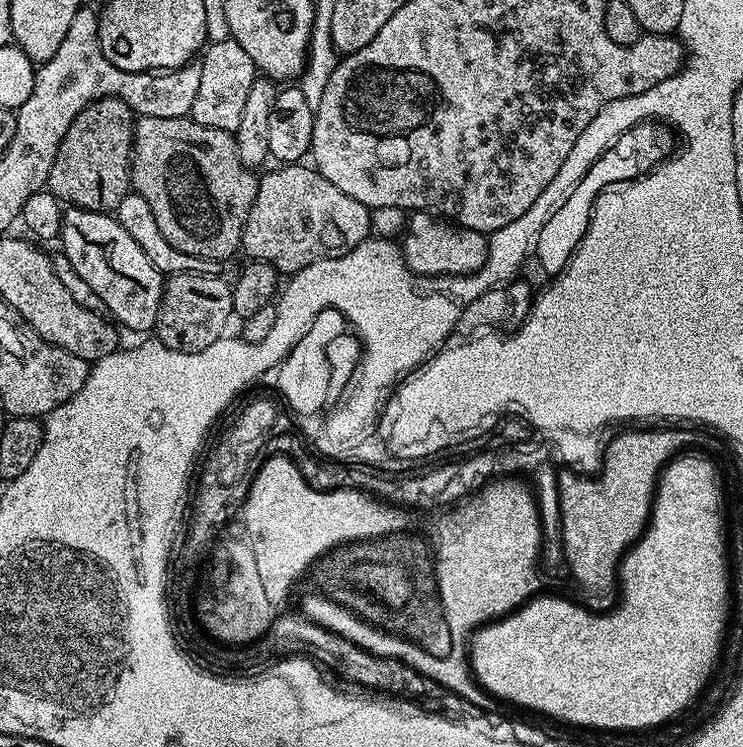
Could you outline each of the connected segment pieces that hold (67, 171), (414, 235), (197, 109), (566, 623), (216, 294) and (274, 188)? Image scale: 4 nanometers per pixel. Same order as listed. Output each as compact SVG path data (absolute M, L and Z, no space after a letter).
M107 96L86 106L86 110L74 118L58 146L54 166L50 166L47 191L73 208L115 213L118 202L122 202L132 183L133 127L131 106L117 96Z
M420 210L407 217L407 229L402 236L402 251L409 268L420 276L464 276L478 271L486 262L488 236Z
M229 38L209 43L203 49L199 66L202 78L198 81L198 94L194 97L190 116L207 128L235 133L238 122L242 122L242 109L250 95L250 86L254 86L258 75L256 64L236 40Z
M696 456L693 460L687 461L685 465L679 465L672 472L668 472L668 476L664 479L664 492L657 492L657 494L660 495L660 508L656 508L656 524L652 524L652 533L648 535L648 540L644 540L637 554L632 556L628 568L624 570L622 579L624 604L620 607L620 612L616 612L616 616L608 616L608 620L592 620L592 616L584 616L584 612L576 612L576 608L568 608L568 604L564 604L564 600L548 600L548 596L544 596L544 588L532 588L532 591L524 596L524 602L516 610L504 610L498 614L498 618L484 620L482 622L484 628L465 632L460 641L464 670L471 671L472 678L481 679L482 686L496 688L496 692L504 692L504 696L516 696L516 700L524 700L524 704L536 704L536 708L548 708L548 712L560 712L560 716L568 716L568 720L584 720L584 724L652 724L652 720L664 720L664 716L672 716L672 712L676 712L676 708L680 708L680 704L684 704L684 700L688 700L688 696L692 696L692 692L696 692L696 688L700 688L700 680L704 680L704 672L708 672L708 664L712 664L712 655L716 653L716 640L720 640L720 616L724 616L724 568L722 562L726 559L726 547L724 548L724 532L720 529L722 493L720 484L716 481L715 463L703 456Z
M183 272L167 277L164 304L160 308L159 343L179 352L201 352L218 342L227 332L228 319L233 319L232 286L223 275L207 276L201 272Z
M297 162L276 166L273 172L259 177L254 206L250 206L250 214L246 218L242 252L245 257L274 266L281 274L295 274L319 260L353 252L362 241L369 239L372 231L372 212L366 205L350 198L350 194L342 194L342 190L338 190L338 186L317 172L315 167Z

